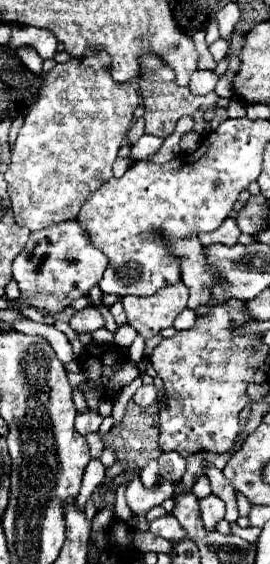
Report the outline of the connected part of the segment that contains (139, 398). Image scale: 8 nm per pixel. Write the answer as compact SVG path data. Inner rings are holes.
M141 385L141 387L137 389L137 393L133 395L133 401L135 401L139 407L149 407L149 405L153 405L153 403L157 401L155 395L157 395L155 385Z

